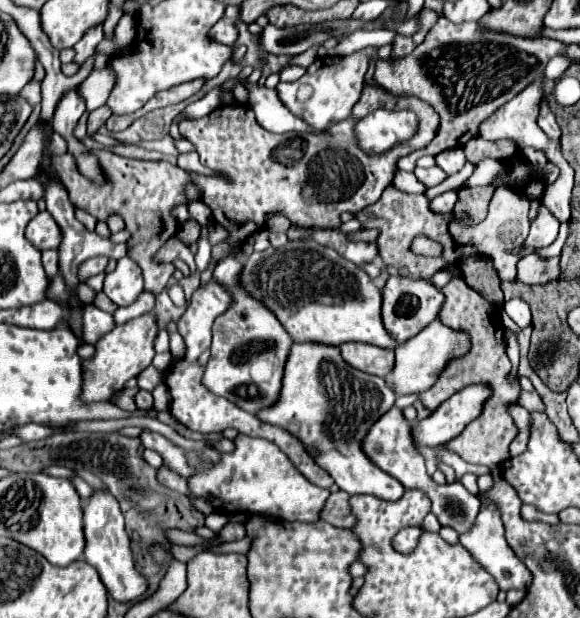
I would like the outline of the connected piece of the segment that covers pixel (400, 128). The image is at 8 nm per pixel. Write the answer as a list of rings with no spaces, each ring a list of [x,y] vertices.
[[[379,108],[372,113],[368,113],[366,117],[362,117],[360,121],[356,121],[354,125],[354,137],[356,137],[356,145],[360,151],[364,151],[366,155],[374,157],[374,155],[382,155],[386,151],[390,151],[392,147],[412,139],[418,131],[418,117],[416,113],[412,113],[410,109],[386,109]]]

